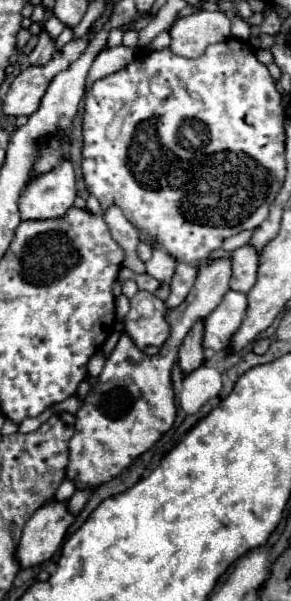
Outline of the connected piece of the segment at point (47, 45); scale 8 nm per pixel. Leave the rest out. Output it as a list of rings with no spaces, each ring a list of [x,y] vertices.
[[[43,29],[41,35],[39,35],[37,47],[35,47],[33,53],[29,55],[29,61],[31,61],[31,65],[43,65],[43,63],[47,63],[47,61],[51,59],[51,55],[53,55],[55,51],[57,51],[57,49],[55,49],[55,43],[53,43],[51,35]]]

